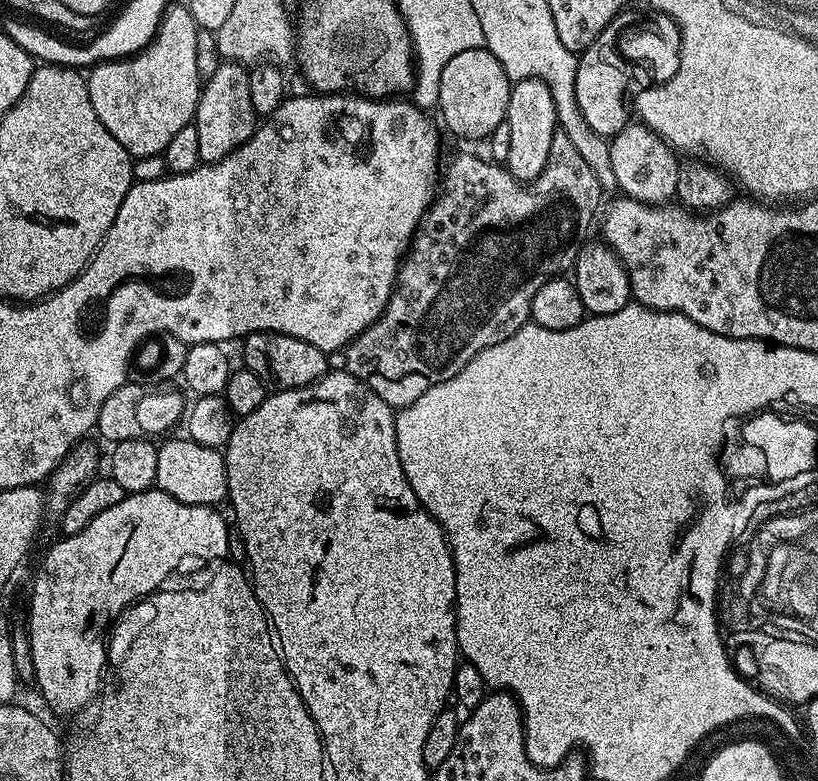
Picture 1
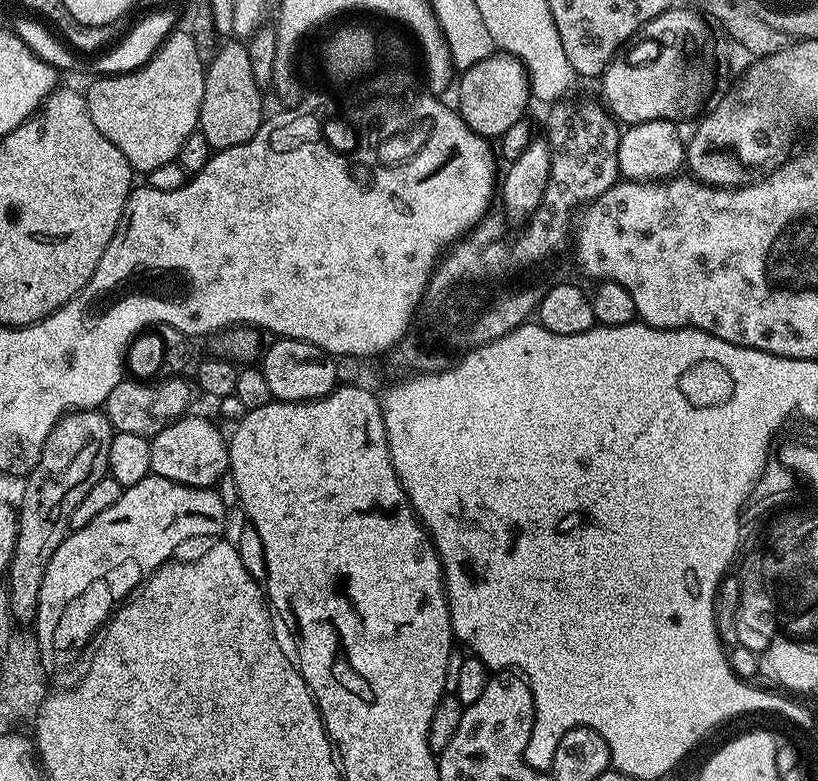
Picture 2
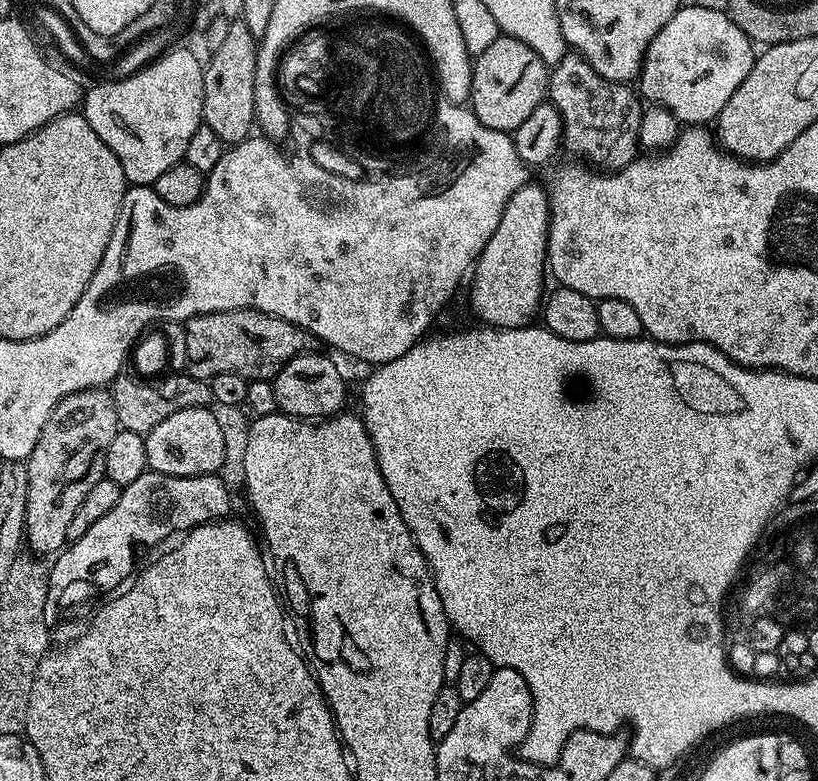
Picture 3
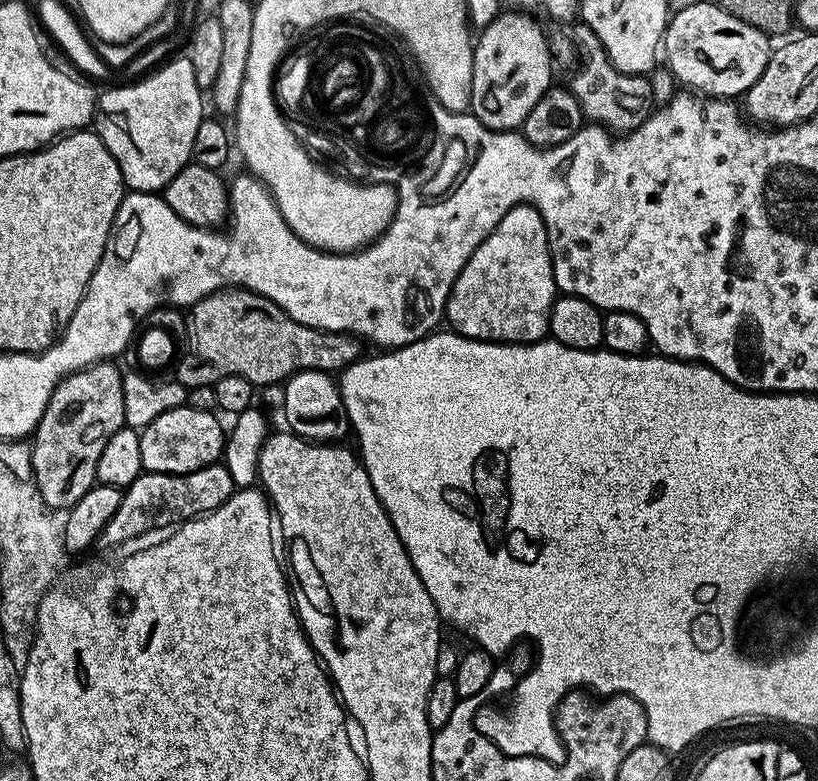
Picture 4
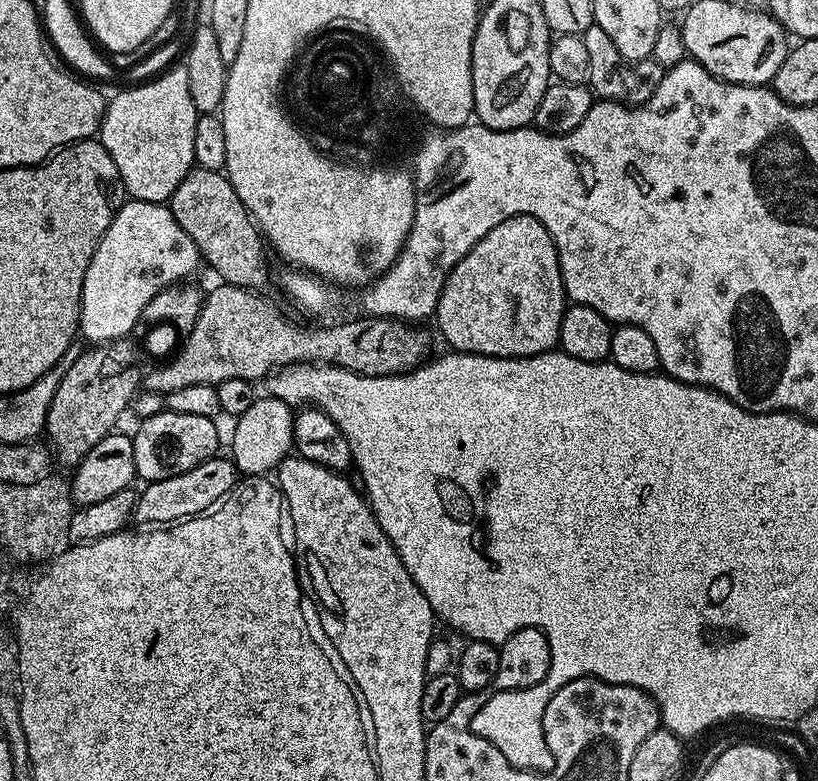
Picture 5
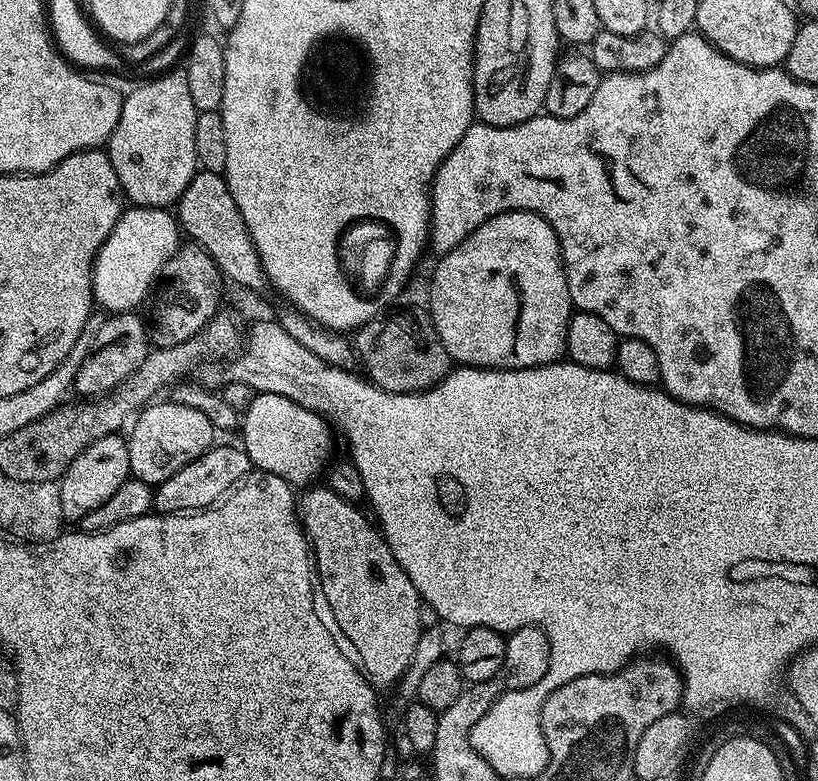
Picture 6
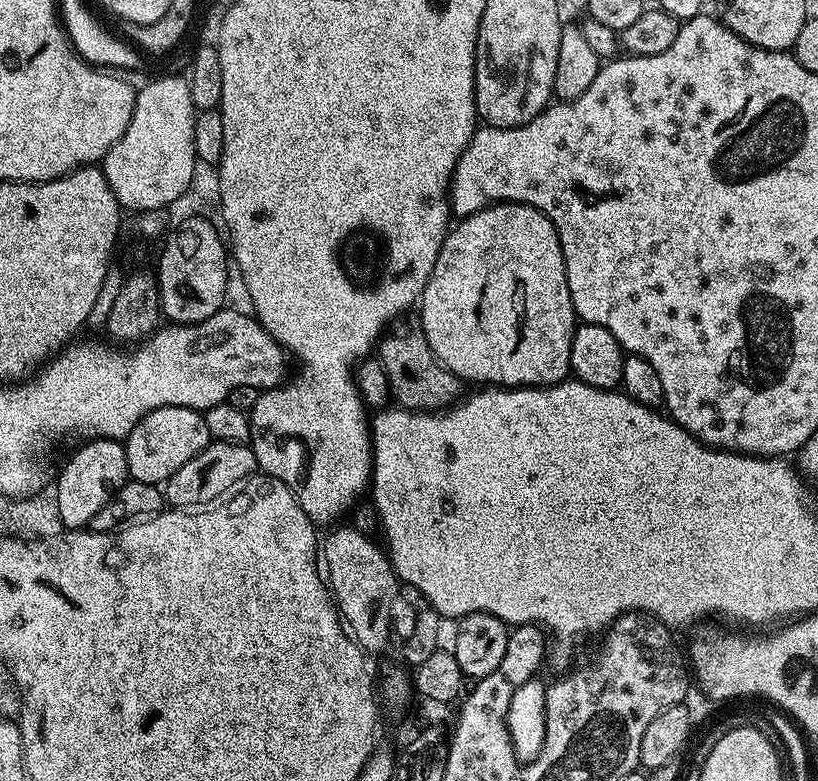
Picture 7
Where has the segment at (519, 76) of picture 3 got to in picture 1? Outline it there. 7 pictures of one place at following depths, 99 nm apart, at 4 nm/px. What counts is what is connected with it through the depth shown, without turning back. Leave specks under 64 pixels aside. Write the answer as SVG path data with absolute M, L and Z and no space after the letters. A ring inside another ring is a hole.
M487 48L470 49L454 57L442 72L439 114L444 115L444 124L456 136L464 140L487 141L499 124L508 119L508 103L512 93L512 84L506 70L502 70L502 62L494 58L494 54Z

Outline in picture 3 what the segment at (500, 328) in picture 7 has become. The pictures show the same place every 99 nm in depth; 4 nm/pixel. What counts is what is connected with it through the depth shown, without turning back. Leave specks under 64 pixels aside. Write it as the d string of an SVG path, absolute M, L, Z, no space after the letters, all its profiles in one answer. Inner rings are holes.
M535 182L521 186L506 202L500 215L494 234L480 251L476 263L470 272L472 280L472 312L481 325L489 328L522 328L533 323L532 315L537 315L545 295L544 276L546 280L546 257L548 254L548 194Z

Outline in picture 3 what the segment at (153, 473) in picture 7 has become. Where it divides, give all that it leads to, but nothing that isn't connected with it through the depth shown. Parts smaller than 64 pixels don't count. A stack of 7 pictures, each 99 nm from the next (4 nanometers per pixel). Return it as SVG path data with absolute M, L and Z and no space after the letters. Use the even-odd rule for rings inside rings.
M204 406L180 409L162 418L146 433L144 445L149 469L167 476L211 476L221 471L219 468L228 456L224 428L219 418Z

